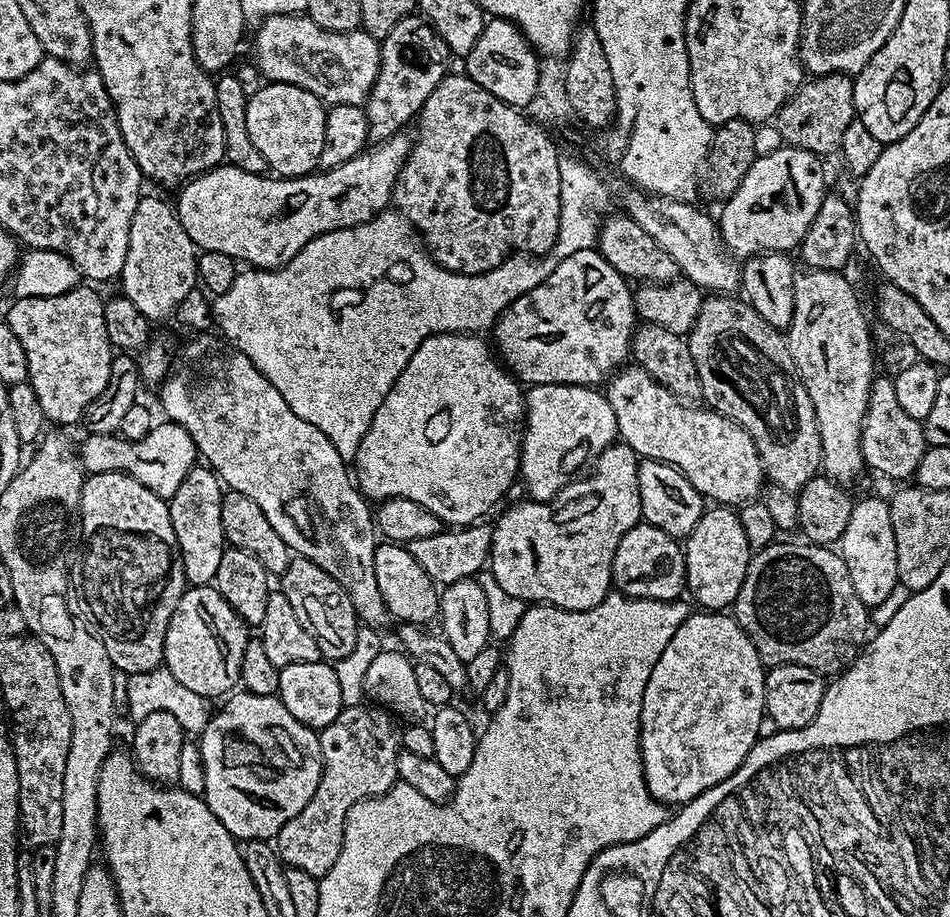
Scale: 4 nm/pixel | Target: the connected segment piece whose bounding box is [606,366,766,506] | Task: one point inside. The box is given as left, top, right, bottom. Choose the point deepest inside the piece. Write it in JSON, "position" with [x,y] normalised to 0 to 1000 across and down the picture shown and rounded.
{"position":[755,498]}

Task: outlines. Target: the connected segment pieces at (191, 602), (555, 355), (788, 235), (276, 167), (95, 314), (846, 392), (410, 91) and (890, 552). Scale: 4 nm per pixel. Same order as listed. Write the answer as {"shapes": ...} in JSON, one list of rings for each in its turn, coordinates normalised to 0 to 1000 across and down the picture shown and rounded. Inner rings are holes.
{"shapes":[[[[222,636],[195,640],[175,687],[172,727],[207,757],[239,760],[253,746],[255,713],[263,697],[261,689],[262,682]]],[[[627,270],[608,273],[608,277],[600,277],[600,281],[583,290],[575,308],[549,321],[549,325],[542,327],[522,350],[516,366],[519,366],[517,370],[520,372],[525,391],[552,421],[635,420],[662,391],[665,383],[665,363],[672,357],[672,344],[666,315],[661,315],[661,312],[663,310],[658,301],[653,299]]],[[[833,159],[797,170],[777,207],[761,219],[759,227],[762,228],[756,234],[758,257],[771,279],[791,281],[805,275],[829,277],[842,270],[869,215],[867,183],[863,179],[866,179],[864,171],[858,166]]],[[[278,89],[275,93],[271,100],[266,99],[262,104],[259,116],[259,143],[263,145],[263,155],[272,159],[272,168],[280,172],[282,183],[292,193],[323,192],[334,186],[343,150],[344,121],[341,110],[318,94],[289,89]]],[[[81,312],[60,323],[14,326],[6,345],[11,360],[15,360],[27,382],[28,419],[36,421],[36,430],[40,430],[40,443],[44,443],[47,459],[54,461],[56,458],[59,462],[83,463],[92,443],[107,430],[116,414],[120,378],[113,368],[112,350],[108,347],[111,328],[99,315],[88,313]]],[[[852,291],[839,296],[836,303],[836,329],[832,333],[834,350],[831,351],[829,358],[827,357],[827,370],[832,390],[857,443],[859,463],[865,482],[863,504],[866,518],[879,523],[885,530],[893,530],[893,527],[903,522],[905,514],[911,514],[912,510],[905,479],[909,454],[913,451],[914,435],[917,432],[920,406],[918,406],[918,362],[914,359],[909,336],[905,333],[896,308],[888,300],[887,296]]],[[[435,15],[423,20],[411,37],[400,45],[400,71],[398,85],[389,98],[382,120],[387,126],[387,152],[399,155],[411,150],[416,144],[439,130],[453,103],[457,103],[457,94],[473,82],[472,65],[474,58],[469,46],[457,33],[445,17]]],[[[918,541],[915,545],[902,544],[897,552],[895,569],[882,590],[882,601],[891,613],[899,648],[907,652],[915,664],[931,655],[945,636],[945,600],[941,591],[941,574],[937,569],[936,546]]]]}

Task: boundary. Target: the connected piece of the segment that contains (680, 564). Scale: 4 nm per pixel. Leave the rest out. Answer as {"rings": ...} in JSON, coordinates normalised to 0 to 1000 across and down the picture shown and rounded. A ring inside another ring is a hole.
{"rings":[[[681,569],[668,571],[651,591],[651,600],[646,600],[646,617],[644,618],[644,636],[647,644],[657,650],[680,652],[681,654],[714,654],[721,644],[720,636],[720,599],[717,590],[711,585],[693,578],[693,574]]]}

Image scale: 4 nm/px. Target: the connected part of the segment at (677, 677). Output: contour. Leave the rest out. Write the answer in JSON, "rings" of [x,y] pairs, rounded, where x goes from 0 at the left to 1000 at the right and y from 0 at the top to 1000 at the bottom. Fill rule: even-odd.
{"rings":[[[733,665],[724,671],[722,678],[709,687],[709,696],[701,703],[701,709],[697,709],[697,718],[688,722],[688,731],[684,731],[684,744],[680,744],[680,752],[676,757],[676,779],[674,780],[674,826],[678,836],[678,847],[680,857],[688,871],[695,874],[700,879],[719,879],[735,866],[756,857],[764,848],[774,846],[786,829],[789,818],[798,810],[800,797],[798,787],[802,787],[804,782],[804,739],[806,736],[806,725],[801,720],[794,700],[789,700],[786,687],[776,678],[774,671],[763,670],[758,665]]]}

